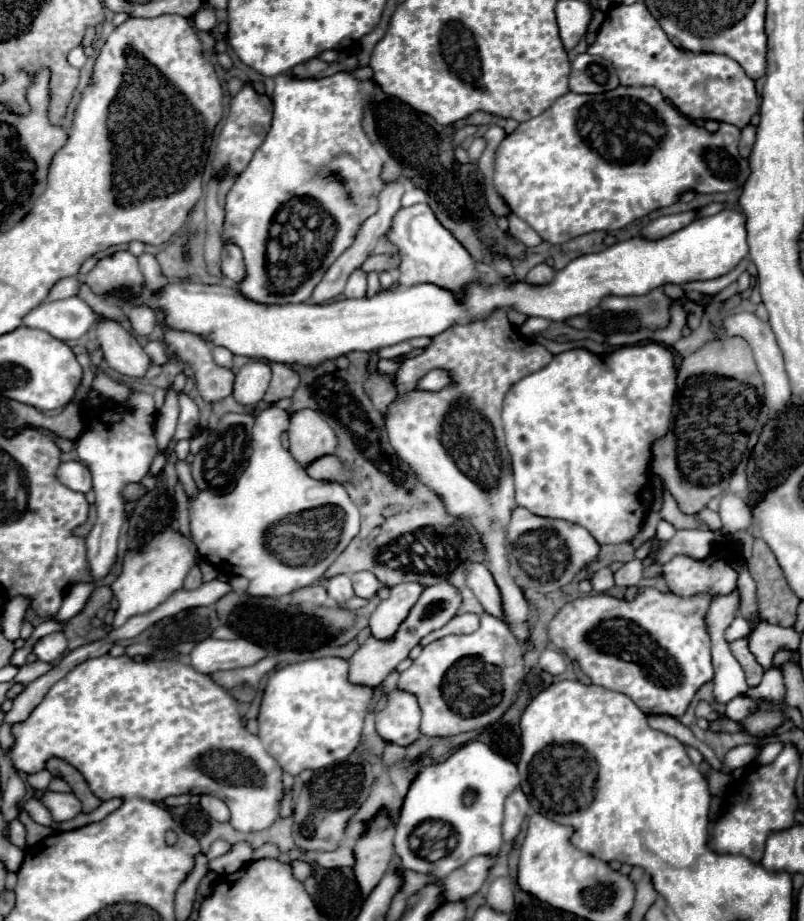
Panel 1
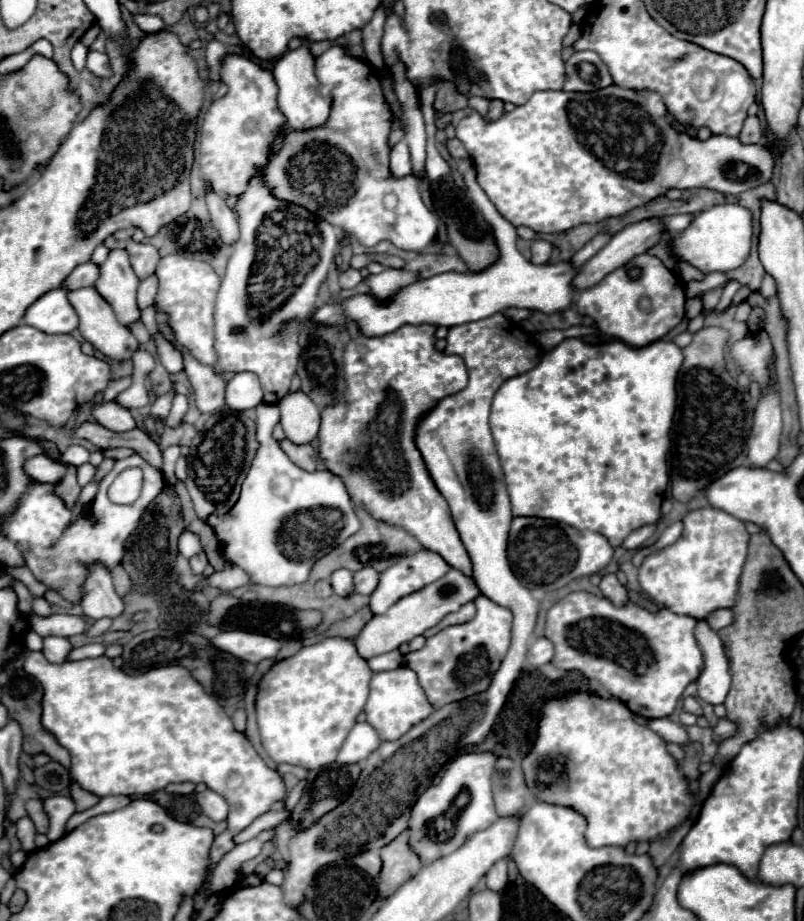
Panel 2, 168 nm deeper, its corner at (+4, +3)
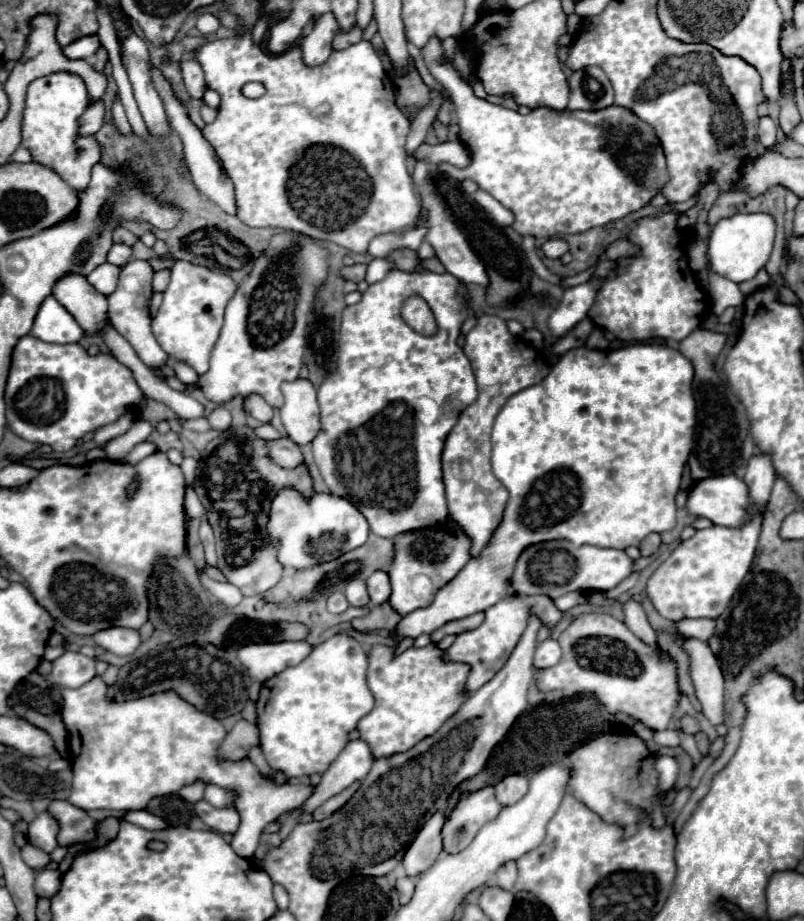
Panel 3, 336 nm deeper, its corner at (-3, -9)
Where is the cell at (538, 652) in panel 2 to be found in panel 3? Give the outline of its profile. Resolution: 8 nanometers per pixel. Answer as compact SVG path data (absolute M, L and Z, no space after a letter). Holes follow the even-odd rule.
M546 639L536 647L536 655L534 655L534 667L536 669L548 669L554 667L562 657L562 649L558 645L556 639Z

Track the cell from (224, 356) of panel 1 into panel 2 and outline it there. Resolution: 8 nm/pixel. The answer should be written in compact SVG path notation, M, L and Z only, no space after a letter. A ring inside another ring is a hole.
M181 255L161 257L155 273L159 277L155 305L161 313L165 313L167 325L173 331L175 341L199 363L213 365L213 361L217 359L217 355L213 353L213 309L215 295L221 283L219 275L213 271L209 263L187 259Z

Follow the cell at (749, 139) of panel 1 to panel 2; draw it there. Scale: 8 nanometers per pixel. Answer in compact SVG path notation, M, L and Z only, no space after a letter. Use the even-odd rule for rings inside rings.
M747 117L743 131L739 135L741 143L759 143L761 141L761 121L757 117Z

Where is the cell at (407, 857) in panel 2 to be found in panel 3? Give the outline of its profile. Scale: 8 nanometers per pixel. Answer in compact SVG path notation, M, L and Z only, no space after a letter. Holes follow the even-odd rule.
M434 813L428 823L420 829L412 845L408 847L402 867L408 877L418 877L426 869L430 869L436 861L436 857L442 853L442 837L440 829L444 823L444 813Z

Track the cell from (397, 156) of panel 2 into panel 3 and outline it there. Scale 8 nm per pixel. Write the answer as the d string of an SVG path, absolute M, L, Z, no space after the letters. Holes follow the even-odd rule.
M434 91L430 95L432 95L432 103L428 107L424 107L418 113L418 117L414 119L414 123L410 125L410 133L408 133L408 139L406 139L406 155L410 155L410 157L414 157L414 151L426 141L426 133L428 133L434 117L436 117L436 113L440 109L438 95Z

